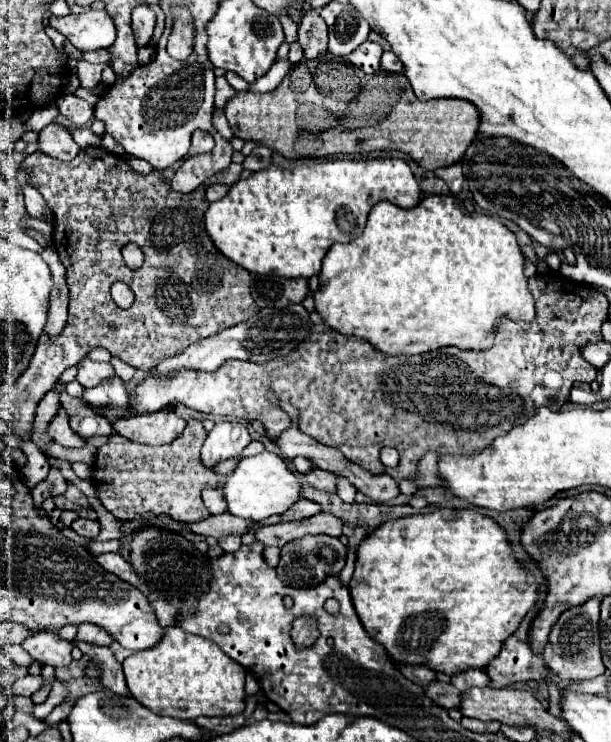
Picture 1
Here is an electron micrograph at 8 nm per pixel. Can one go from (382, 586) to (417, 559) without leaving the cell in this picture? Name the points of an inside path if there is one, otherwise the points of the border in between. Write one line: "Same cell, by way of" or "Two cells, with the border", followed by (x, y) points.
Same cell, by way of (393, 584), (402, 575)

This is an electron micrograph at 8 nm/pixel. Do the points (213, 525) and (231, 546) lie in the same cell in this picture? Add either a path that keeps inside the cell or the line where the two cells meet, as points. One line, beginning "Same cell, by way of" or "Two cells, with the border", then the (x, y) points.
Two cells, with the border (218, 539), (229, 535), (236, 535), (241, 537)

